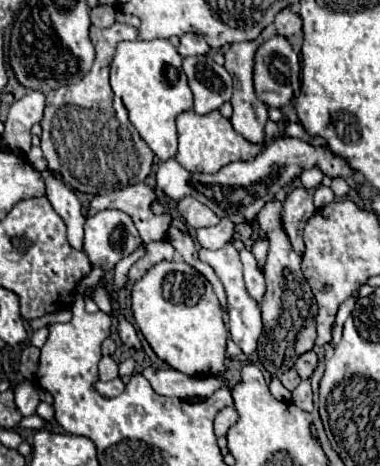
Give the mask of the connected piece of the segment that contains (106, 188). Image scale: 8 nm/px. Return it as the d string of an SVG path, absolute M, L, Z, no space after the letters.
M112 24L108 28L90 26L90 40L96 50L92 70L78 82L62 86L48 94L46 110L42 118L40 148L48 170L58 174L68 186L86 194L106 194L130 184L144 182L152 170L154 152L138 136L130 122L118 122L112 106L112 90L108 84L108 72L114 58L116 44L128 38L138 38L138 30L126 24Z

